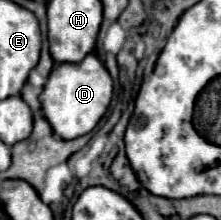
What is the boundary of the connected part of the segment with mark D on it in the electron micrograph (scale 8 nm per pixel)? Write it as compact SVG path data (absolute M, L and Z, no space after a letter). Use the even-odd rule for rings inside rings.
M89 53L79 63L57 63L39 99L43 105L43 115L51 123L53 131L61 139L75 139L89 133L101 121L111 103L111 97L113 97L111 75L107 73L99 57L95 53Z

